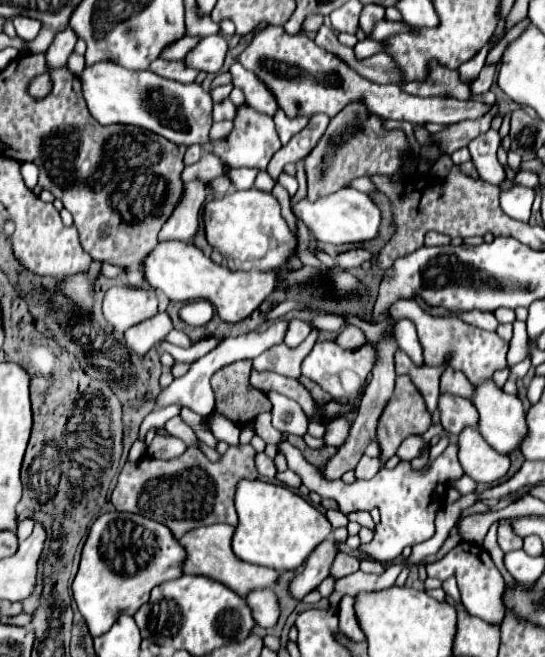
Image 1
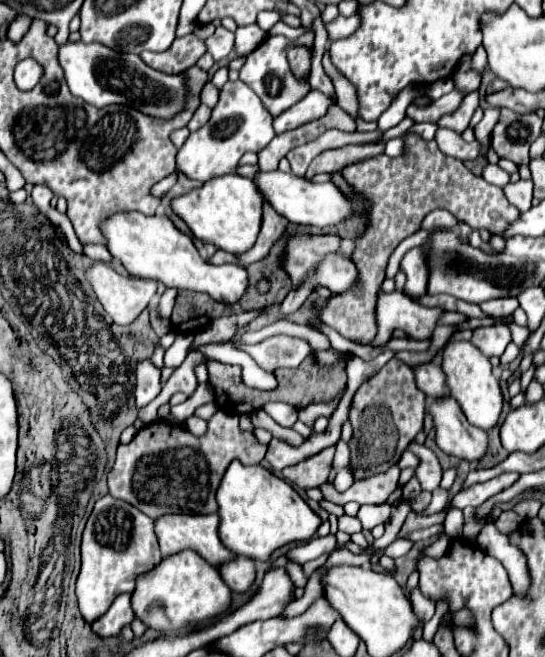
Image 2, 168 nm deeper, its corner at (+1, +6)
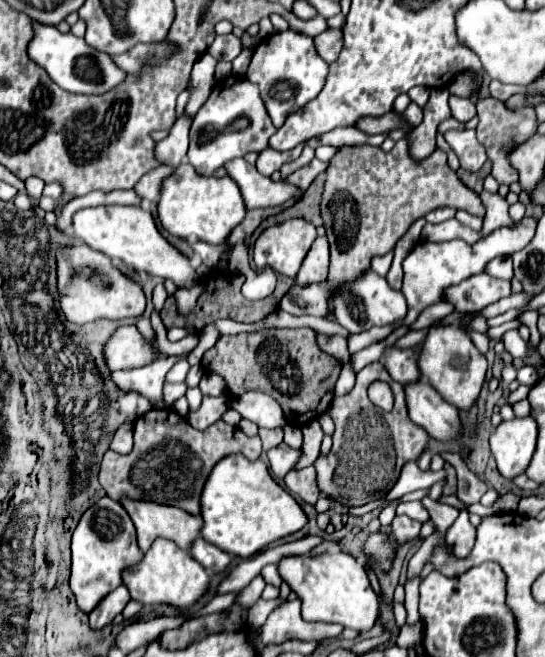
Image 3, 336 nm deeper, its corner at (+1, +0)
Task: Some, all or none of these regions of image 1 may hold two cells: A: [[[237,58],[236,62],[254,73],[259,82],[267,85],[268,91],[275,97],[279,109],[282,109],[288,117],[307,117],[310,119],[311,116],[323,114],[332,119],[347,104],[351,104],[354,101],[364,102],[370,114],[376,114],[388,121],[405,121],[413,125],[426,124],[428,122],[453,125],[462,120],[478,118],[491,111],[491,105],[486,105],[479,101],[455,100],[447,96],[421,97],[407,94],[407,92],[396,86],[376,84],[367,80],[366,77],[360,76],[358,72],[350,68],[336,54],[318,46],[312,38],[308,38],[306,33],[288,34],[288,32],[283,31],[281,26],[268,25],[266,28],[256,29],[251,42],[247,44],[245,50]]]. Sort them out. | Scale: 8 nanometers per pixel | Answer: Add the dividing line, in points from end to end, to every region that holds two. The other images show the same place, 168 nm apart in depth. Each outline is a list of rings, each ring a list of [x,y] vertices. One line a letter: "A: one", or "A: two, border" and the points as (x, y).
A: one

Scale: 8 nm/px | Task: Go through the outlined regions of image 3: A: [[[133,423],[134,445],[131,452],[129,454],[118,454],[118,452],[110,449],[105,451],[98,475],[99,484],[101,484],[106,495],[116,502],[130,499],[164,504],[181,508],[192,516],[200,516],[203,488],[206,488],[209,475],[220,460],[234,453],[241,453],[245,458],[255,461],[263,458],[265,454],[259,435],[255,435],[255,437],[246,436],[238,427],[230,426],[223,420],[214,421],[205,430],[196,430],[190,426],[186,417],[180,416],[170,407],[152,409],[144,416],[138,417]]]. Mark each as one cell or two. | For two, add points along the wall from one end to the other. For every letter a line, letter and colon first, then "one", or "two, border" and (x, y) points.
A: one

